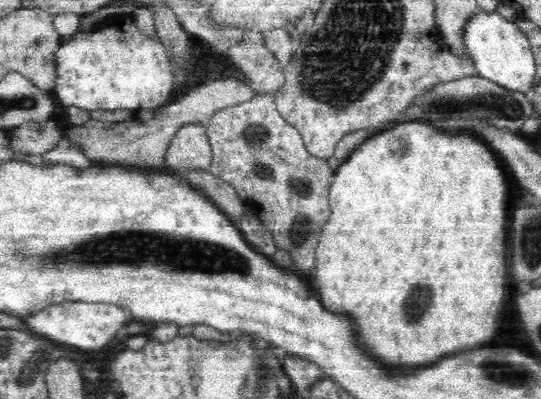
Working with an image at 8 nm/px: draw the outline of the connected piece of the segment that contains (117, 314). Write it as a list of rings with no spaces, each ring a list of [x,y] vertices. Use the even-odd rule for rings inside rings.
[[[62,302],[60,306],[48,306],[40,310],[40,314],[28,315],[28,326],[32,326],[34,332],[44,334],[52,340],[60,340],[62,344],[70,344],[84,350],[99,350],[108,344],[116,336],[116,332],[130,320],[126,316],[126,310],[120,306],[96,306],[86,302]]]

